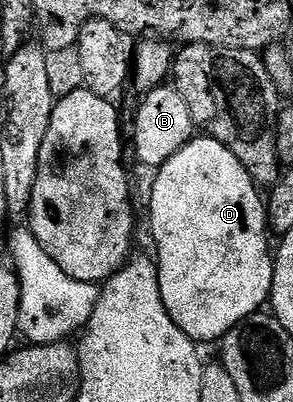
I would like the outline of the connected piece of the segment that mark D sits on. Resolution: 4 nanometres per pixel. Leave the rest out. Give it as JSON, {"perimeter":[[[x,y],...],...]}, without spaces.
{"perimeter":[[[209,134],[199,135],[187,142],[184,150],[180,150],[172,158],[168,158],[168,162],[157,169],[155,176],[158,177],[155,178],[154,189],[150,192],[148,223],[152,233],[152,244],[158,247],[156,263],[166,309],[176,324],[180,326],[180,330],[184,330],[184,334],[188,334],[191,340],[195,342],[221,341],[222,337],[229,334],[231,330],[245,324],[249,316],[255,315],[270,299],[270,291],[274,285],[275,257],[272,255],[272,244],[270,248],[271,233],[268,231],[268,208],[264,203],[264,196],[258,193],[259,185],[249,170],[238,160],[238,156],[228,146],[221,144],[219,140]]]}

